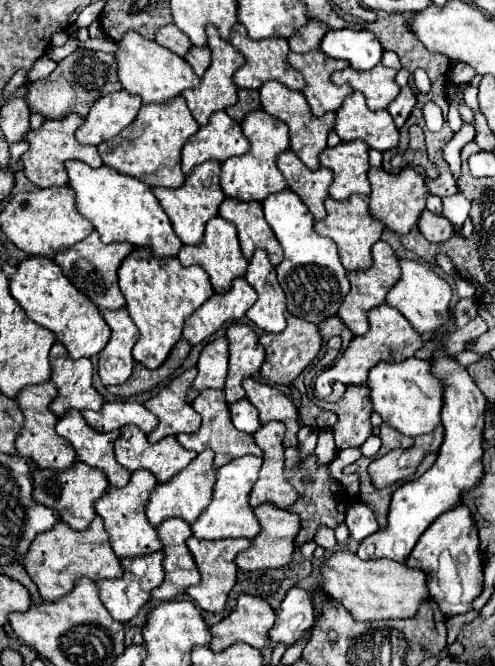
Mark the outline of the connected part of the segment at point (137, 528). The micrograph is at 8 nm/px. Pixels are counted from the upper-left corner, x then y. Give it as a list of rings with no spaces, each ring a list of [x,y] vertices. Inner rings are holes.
[[[145,469],[133,471],[131,481],[125,487],[109,485],[105,489],[105,495],[95,503],[95,511],[103,519],[105,531],[109,533],[109,543],[117,557],[139,557],[139,555],[147,555],[153,551],[161,551],[161,541],[157,537],[157,531],[155,527],[149,525],[143,513],[155,485],[157,485],[157,479],[151,473],[145,473]]]

